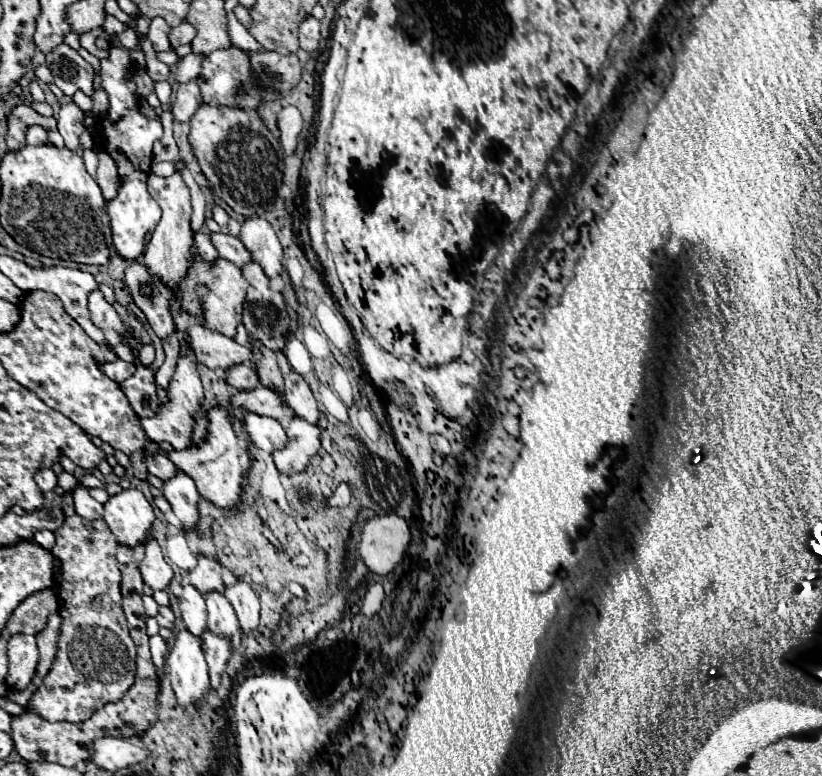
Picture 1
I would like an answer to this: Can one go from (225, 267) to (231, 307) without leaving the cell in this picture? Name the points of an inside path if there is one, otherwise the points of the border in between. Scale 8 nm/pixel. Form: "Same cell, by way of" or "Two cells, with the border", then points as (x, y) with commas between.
Same cell, by way of (222, 288)

